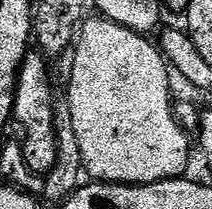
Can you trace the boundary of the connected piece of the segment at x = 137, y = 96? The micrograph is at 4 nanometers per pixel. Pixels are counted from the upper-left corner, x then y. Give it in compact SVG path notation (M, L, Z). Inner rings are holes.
M92 16L87 20L92 23L88 25L86 21L81 25L78 31L78 37L74 42L74 51L76 55L72 58L72 75L68 78L68 102L66 109L70 112L74 132L78 136L78 148L80 149L80 161L83 169L88 170L89 179L95 180L100 184L115 184L117 186L150 186L155 182L166 182L171 178L179 178L188 166L188 138L179 122L176 120L174 113L174 99L172 100L172 86L168 83L168 74L170 67L164 60L164 55L160 53L155 45L148 43L147 37L135 34L133 30L120 26L117 22L111 22L110 25L104 26L108 20L103 16Z

